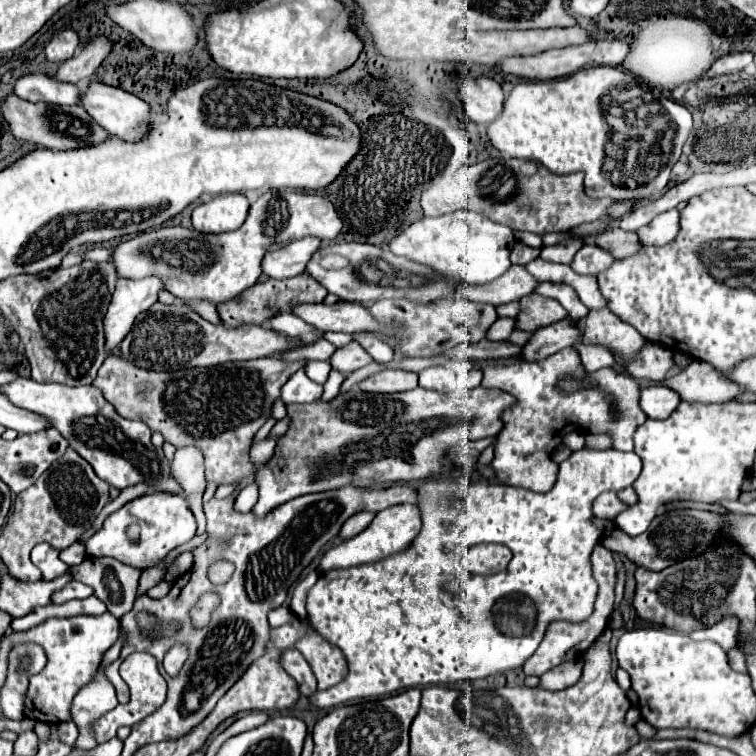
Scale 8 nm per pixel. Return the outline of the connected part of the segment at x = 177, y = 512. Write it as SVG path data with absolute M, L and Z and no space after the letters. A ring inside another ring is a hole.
M150 493L126 503L116 513L108 515L102 529L96 531L86 541L86 551L90 557L112 557L124 565L146 571L150 567L162 565L164 581L172 581L180 571L174 563L164 563L170 551L188 543L196 535L196 521L186 501L172 493Z

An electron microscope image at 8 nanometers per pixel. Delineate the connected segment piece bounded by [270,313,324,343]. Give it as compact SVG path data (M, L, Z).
M282 313L282 317L276 317L274 321L270 321L270 327L276 333L286 335L288 339L298 339L298 341L306 341L306 343L314 343L316 339L320 339L324 333L314 329L310 323L302 321L300 317L296 317L294 313Z

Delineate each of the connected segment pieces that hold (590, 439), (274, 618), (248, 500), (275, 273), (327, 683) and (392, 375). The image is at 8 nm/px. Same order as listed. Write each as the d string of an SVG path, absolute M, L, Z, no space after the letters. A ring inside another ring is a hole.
M586 435L586 447L590 447L590 449L608 449L610 447L610 437Z
M282 605L282 607L278 607L278 609L272 609L270 613L268 613L268 621L270 621L270 627L278 627L278 625L284 625L286 621L292 621L294 619L294 613L286 607L286 605Z
M248 483L244 489L240 489L234 509L238 513L248 513L256 501L258 501L258 483Z
M304 237L298 241L292 241L290 245L270 251L262 259L262 273L270 279L290 279L304 271L306 261L310 259L310 253L318 249L320 243L316 237Z
M310 627L310 631L306 633L306 637L302 637L298 641L298 645L294 645L310 663L316 679L318 679L318 689L330 689L332 685L336 685L338 681L342 681L346 677L346 659L342 655L342 651L338 647L330 647L328 641L324 641L320 637L318 631L314 631Z
M384 369L360 383L366 393L398 393L418 387L418 375L402 369Z

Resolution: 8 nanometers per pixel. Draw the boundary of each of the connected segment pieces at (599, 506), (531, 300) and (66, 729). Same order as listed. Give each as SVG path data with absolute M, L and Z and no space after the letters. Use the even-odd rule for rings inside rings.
M610 491L602 493L598 501L594 501L594 515L600 519L616 519L616 515L622 513L626 507L628 505L622 503L614 491Z
M526 295L520 299L520 315L518 315L518 329L526 329L526 331L536 331L540 327L552 325L564 317L568 317L568 311L550 297L542 297L542 295Z
M64 721L59 723L58 727L60 727L60 741L74 747L79 735L78 728L74 721Z

